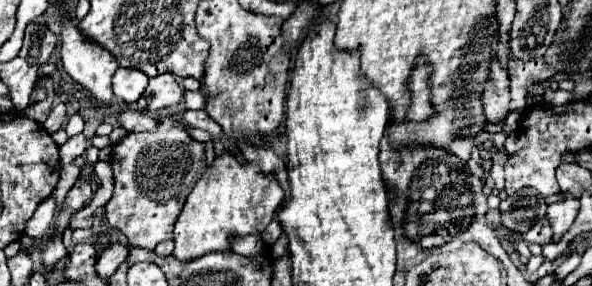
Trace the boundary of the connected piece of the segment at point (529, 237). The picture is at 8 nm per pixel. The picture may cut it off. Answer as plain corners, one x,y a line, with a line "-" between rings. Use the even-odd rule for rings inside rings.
547,218
539,220
529,232
523,234
523,238
525,238
527,242
537,242
537,244
545,244
545,242
549,242
549,240
553,238
553,230
551,230
549,220
547,220

